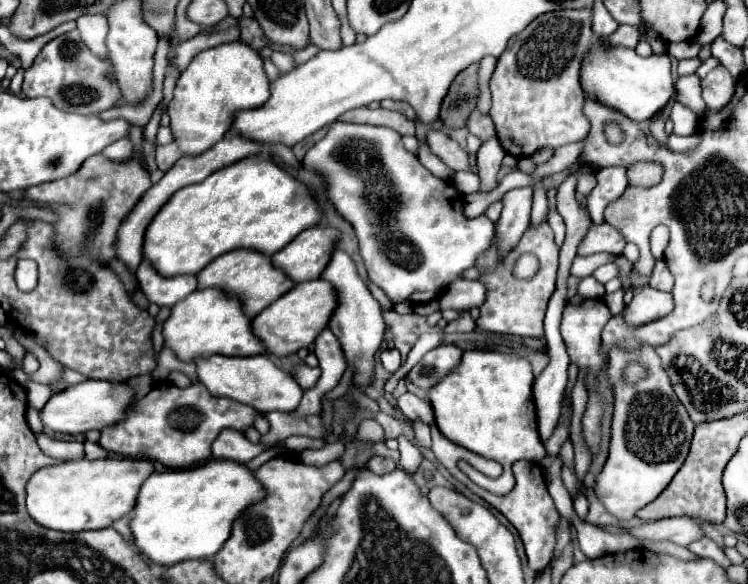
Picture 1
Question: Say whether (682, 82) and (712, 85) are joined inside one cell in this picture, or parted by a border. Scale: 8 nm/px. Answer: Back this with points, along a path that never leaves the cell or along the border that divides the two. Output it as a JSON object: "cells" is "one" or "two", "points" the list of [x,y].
{"cells":"two","points":[[701,79],[701,87],[703,90],[702,96],[704,102],[707,104],[707,110]]}

